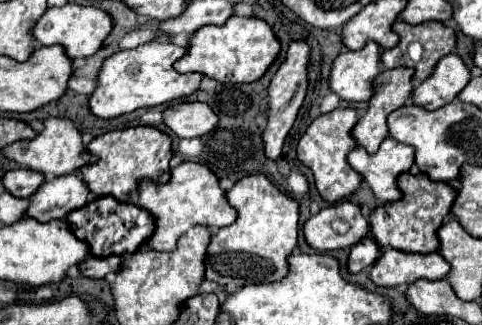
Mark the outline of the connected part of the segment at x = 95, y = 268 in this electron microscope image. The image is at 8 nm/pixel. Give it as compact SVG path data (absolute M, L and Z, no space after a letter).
M109 255L109 257L87 257L77 267L79 267L81 275L85 275L85 277L103 279L107 273L115 273L119 269L119 265L121 265L121 257Z

